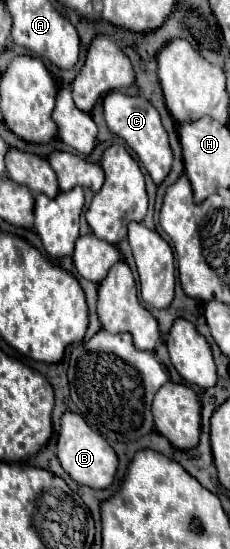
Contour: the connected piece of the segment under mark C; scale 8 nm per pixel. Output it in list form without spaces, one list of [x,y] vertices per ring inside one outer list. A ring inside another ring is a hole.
[[[112,91],[104,97],[104,119],[110,131],[122,137],[130,145],[130,149],[138,155],[138,159],[142,161],[154,183],[160,185],[168,175],[168,171],[172,169],[172,149],[168,143],[168,135],[160,123],[160,115],[152,107],[152,103],[144,101],[142,97],[132,97],[120,91]]]

